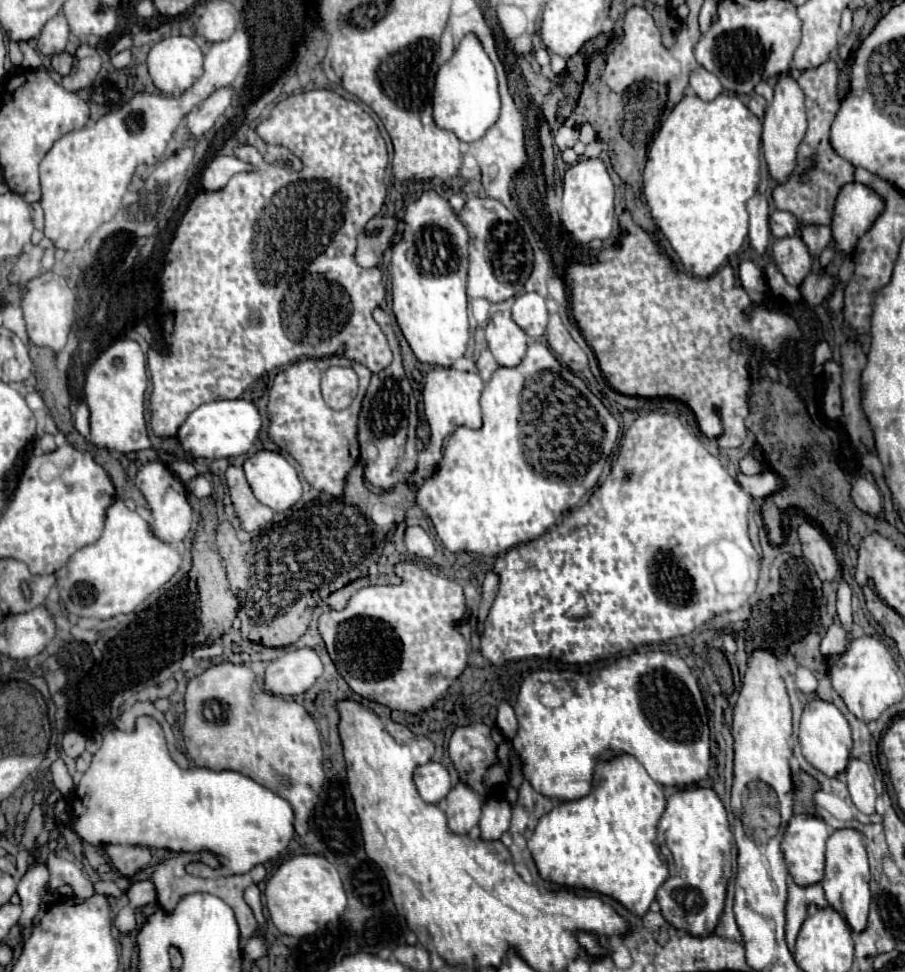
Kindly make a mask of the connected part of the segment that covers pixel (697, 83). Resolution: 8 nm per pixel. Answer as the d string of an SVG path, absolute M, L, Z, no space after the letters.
M696 68L696 72L692 72L690 76L690 88L696 92L696 96L700 96L702 100L710 102L714 100L718 94L722 94L722 86L720 80L716 80L716 76L712 76L706 68Z

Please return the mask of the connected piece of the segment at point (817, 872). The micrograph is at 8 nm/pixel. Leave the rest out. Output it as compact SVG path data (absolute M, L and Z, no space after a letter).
M808 814L792 816L788 830L784 834L784 840L782 840L782 852L784 852L788 872L798 886L812 886L822 880L824 862L826 862L824 852L826 852L828 838L830 838L830 828L826 826L826 822L822 818L808 816Z

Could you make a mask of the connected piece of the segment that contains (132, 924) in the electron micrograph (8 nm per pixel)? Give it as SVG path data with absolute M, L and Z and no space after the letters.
M130 906L122 908L116 916L116 926L120 932L130 932L132 928L136 928L136 918L134 918L134 910Z

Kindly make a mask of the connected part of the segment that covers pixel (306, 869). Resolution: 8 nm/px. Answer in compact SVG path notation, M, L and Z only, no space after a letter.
M302 854L284 862L266 884L266 904L272 922L282 934L308 936L338 920L346 910L346 892L338 870L322 856Z

